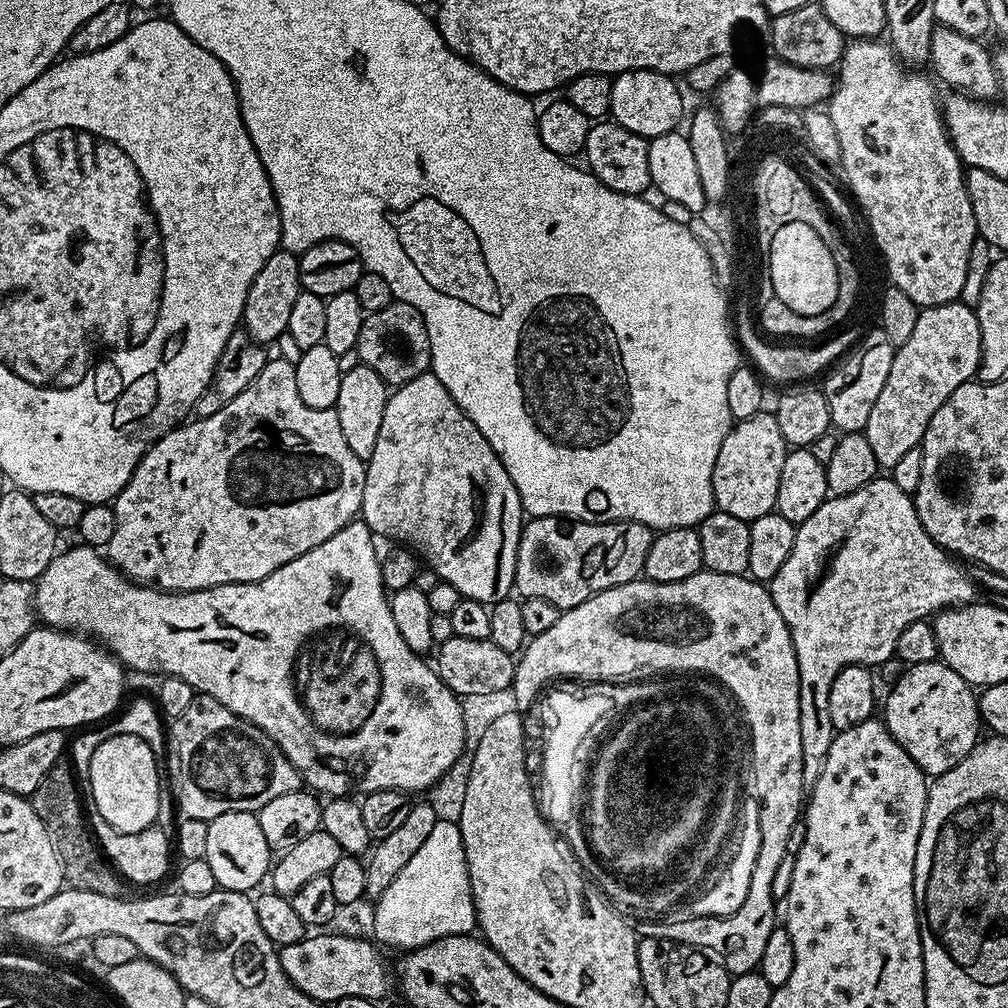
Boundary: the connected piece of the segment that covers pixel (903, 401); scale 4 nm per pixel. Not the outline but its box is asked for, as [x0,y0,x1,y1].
[862,302,980,470]

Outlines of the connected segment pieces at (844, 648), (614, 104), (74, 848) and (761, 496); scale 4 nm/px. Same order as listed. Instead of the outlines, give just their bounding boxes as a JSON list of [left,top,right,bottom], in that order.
[[770,478,978,790],[611,68,686,138],[30,758,125,895],[712,410,790,522]]

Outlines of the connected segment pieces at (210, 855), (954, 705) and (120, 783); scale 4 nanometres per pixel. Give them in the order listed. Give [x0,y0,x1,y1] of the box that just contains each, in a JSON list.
[[203,812,274,894],[882,659,982,777],[86,736,160,832]]

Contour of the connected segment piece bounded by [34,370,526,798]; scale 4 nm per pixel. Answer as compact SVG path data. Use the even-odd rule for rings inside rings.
M431 370L418 378L410 378L410 382L399 385L389 395L386 410L382 414L382 430L378 430L378 443L374 445L374 454L366 462L364 469L364 506L362 519L352 520L338 534L326 538L322 546L314 546L306 554L286 562L286 566L278 566L274 574L252 584L219 584L213 588L203 588L193 592L165 592L162 588L141 586L137 581L121 573L111 560L105 558L97 549L87 546L68 548L57 551L52 557L50 566L34 584L34 612L40 616L49 628L61 630L79 630L83 635L99 642L107 648L125 669L133 668L136 672L160 672L164 676L180 676L197 693L222 702L234 714L249 720L254 726L261 728L269 738L286 754L290 763L300 771L303 783L317 793L329 792L329 797L351 797L353 794L367 794L378 790L398 790L409 794L424 792L431 784L436 784L456 763L464 752L464 708L461 697L456 696L440 680L435 667L428 664L423 655L406 646L406 638L398 634L398 625L394 623L394 614L389 593L384 586L384 570L381 557L376 557L376 544L372 541L372 532L363 524L363 520L376 532L389 536L392 540L401 540L427 567L439 574L441 581L460 592L465 600L477 600L486 605L497 604L499 600L507 600L513 595L516 583L516 559L518 558L518 542L520 532L526 523L526 513L520 504L520 495L506 474L506 466L502 466L500 455L493 450L490 442L470 422L470 418L450 398L450 390L438 382Z

